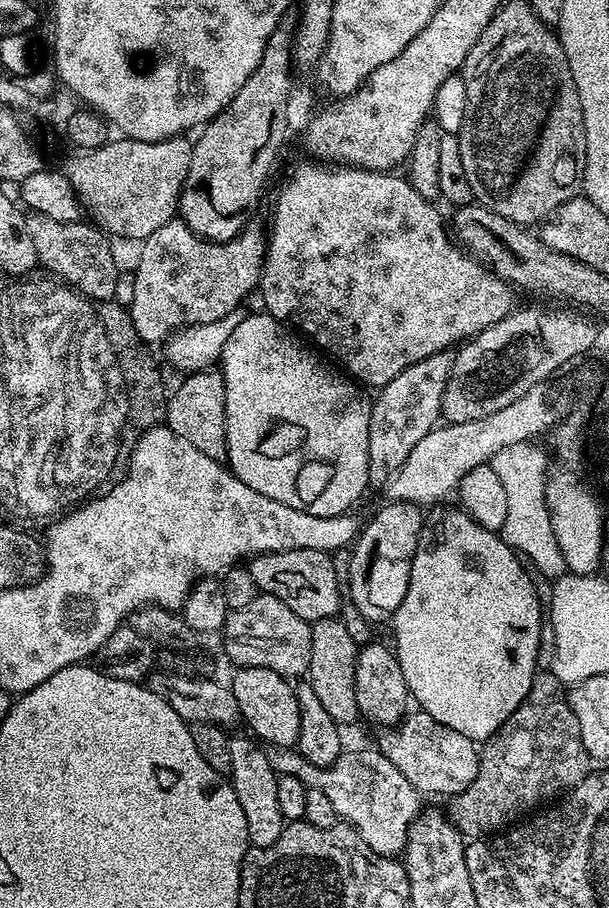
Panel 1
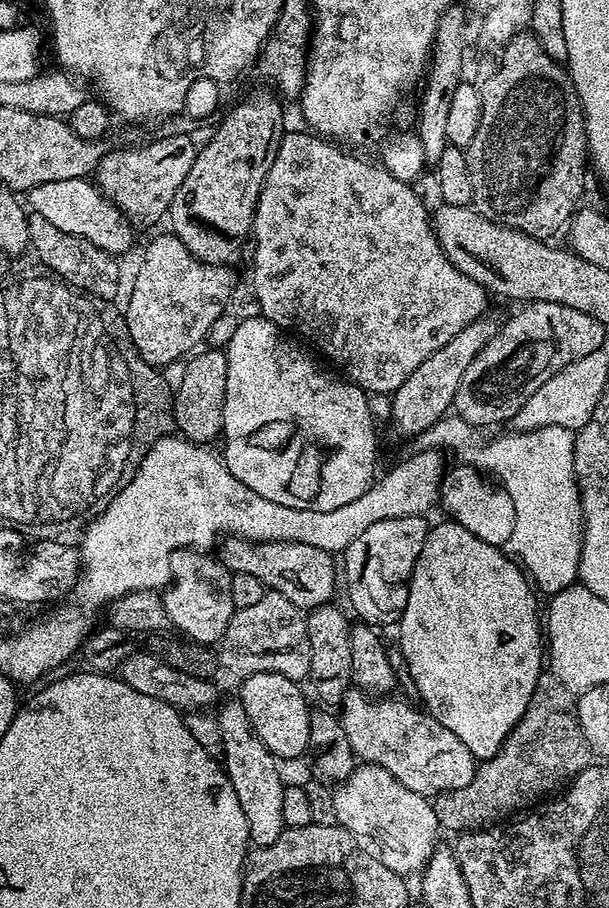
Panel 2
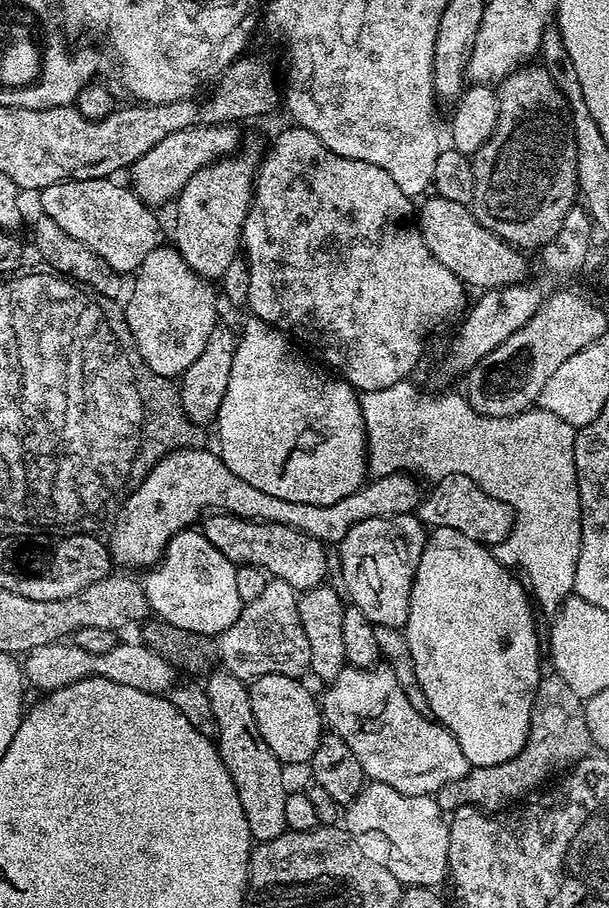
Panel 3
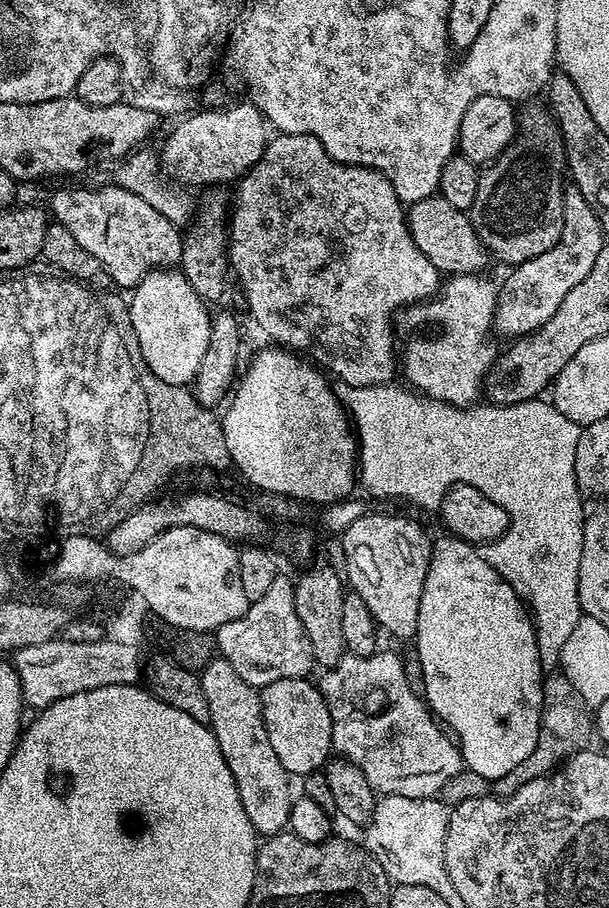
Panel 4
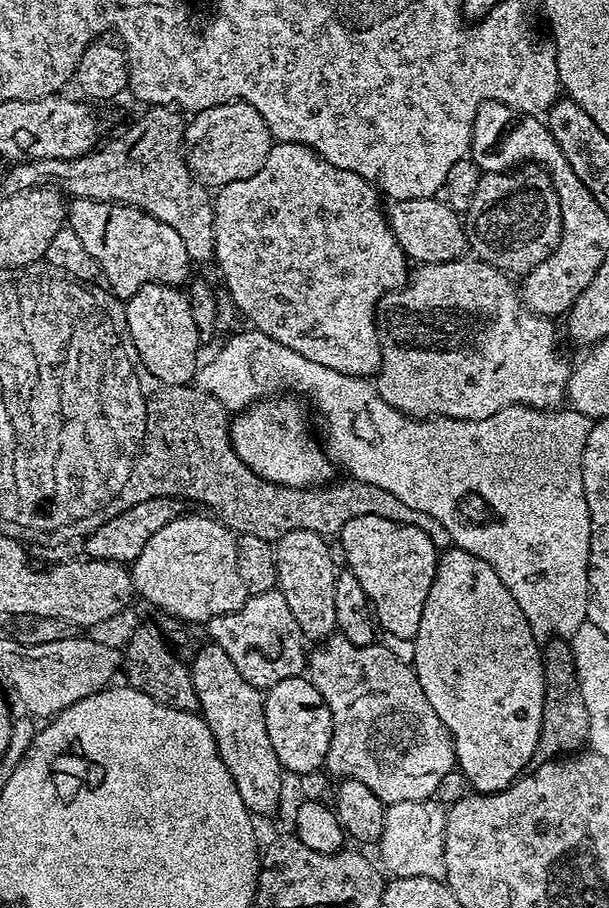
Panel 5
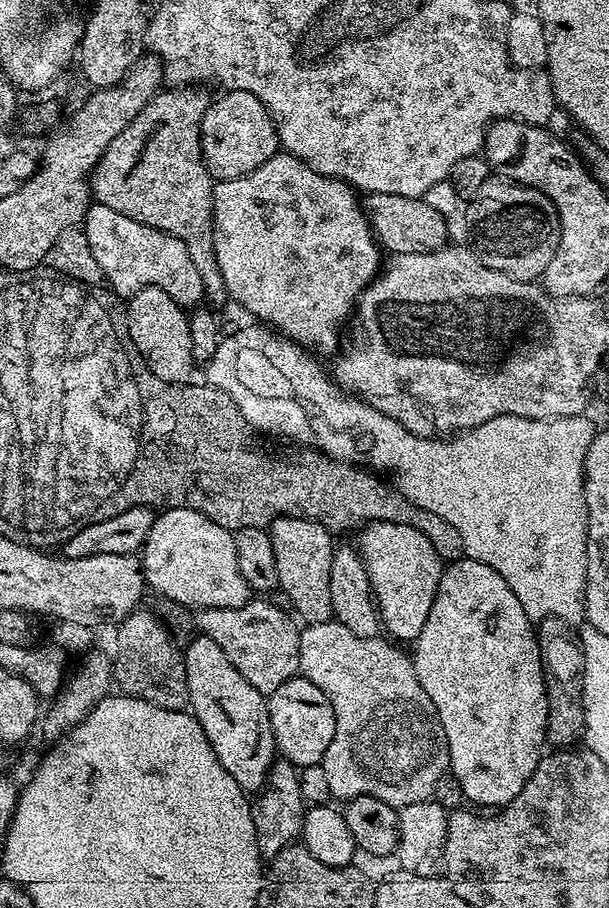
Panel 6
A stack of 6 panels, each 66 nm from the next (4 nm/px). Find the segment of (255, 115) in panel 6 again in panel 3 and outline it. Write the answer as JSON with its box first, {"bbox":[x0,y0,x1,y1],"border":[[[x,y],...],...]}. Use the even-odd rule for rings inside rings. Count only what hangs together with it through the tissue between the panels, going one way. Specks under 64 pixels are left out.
{"bbox":[126,124,240,206],"border":[[[205,124],[166,134],[158,146],[146,150],[146,154],[142,154],[142,158],[138,158],[138,162],[127,169],[126,176],[132,179],[130,191],[140,199],[141,204],[149,206],[164,204],[167,200],[168,203],[175,201],[182,186],[194,178],[199,168],[204,168],[237,147],[236,139],[240,136],[238,129],[236,124]]]}

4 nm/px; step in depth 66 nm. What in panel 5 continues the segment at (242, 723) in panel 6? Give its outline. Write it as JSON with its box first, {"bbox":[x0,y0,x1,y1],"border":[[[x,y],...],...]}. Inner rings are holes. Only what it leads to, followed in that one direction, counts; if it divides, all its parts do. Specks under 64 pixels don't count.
{"bbox":[190,642,286,817],"border":[[[211,642],[205,643],[204,649],[190,661],[190,671],[200,703],[199,715],[204,717],[214,734],[218,754],[222,762],[226,762],[226,770],[230,770],[230,778],[234,778],[242,802],[253,817],[270,815],[280,804],[286,773],[280,767],[278,754],[274,754],[274,746],[270,746],[264,692],[246,682],[246,678],[238,674],[238,666],[230,662],[226,650]]]}

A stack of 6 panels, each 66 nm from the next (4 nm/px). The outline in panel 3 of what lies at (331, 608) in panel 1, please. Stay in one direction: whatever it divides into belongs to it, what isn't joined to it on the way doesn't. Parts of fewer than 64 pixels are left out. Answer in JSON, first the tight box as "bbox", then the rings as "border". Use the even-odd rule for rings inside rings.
{"bbox":[202,512,329,594],"border":[[[228,512],[208,514],[202,520],[202,533],[215,549],[220,550],[234,565],[249,564],[268,573],[273,580],[286,582],[298,594],[319,588],[328,572],[329,549],[318,538],[302,534],[302,530],[272,524],[268,520],[243,520]]]}

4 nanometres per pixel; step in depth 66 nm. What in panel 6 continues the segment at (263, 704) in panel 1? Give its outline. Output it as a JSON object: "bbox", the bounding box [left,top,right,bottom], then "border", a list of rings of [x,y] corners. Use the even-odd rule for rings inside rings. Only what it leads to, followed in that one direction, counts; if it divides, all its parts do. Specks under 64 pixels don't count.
{"bbox":[267,674,336,769],"border":[[[297,674],[291,680],[282,682],[282,686],[267,697],[267,701],[277,753],[296,765],[297,769],[320,764],[334,738],[336,725],[330,698],[326,698],[326,694],[322,694],[322,690],[318,690],[318,686],[314,686],[307,676]]]}

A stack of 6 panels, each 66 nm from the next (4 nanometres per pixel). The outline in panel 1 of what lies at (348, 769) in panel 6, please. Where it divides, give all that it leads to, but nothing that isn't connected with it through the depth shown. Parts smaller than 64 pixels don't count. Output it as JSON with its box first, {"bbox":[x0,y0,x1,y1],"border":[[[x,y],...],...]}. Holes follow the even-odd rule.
{"bbox":[378,711,480,798],"border":[[[413,711],[399,724],[381,732],[384,733],[378,741],[380,752],[406,774],[417,792],[451,798],[476,780],[480,765],[477,741],[466,738],[466,734],[458,734],[458,730],[450,730],[450,726],[442,726],[442,722],[430,718],[430,714]]]}

